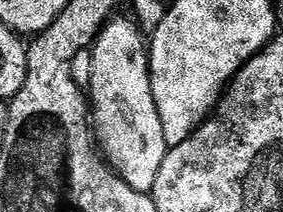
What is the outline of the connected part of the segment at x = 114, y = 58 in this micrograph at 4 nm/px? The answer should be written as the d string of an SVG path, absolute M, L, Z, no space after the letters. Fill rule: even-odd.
M114 16L92 45L91 83L87 93L98 148L110 168L135 191L150 194L169 146L151 91L148 48L142 30L128 16Z

